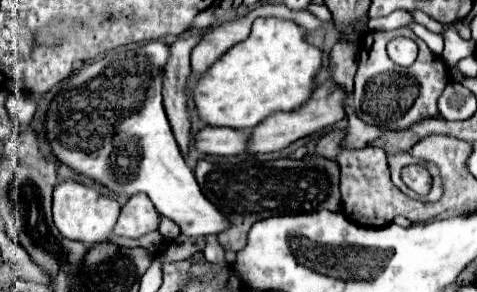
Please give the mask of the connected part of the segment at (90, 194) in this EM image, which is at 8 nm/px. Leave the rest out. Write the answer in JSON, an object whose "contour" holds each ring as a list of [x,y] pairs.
{"contour":[[[64,181],[58,183],[58,187],[54,189],[52,213],[54,213],[54,225],[66,239],[92,245],[102,243],[110,237],[120,213],[120,205],[98,187],[90,187],[78,181]]]}

